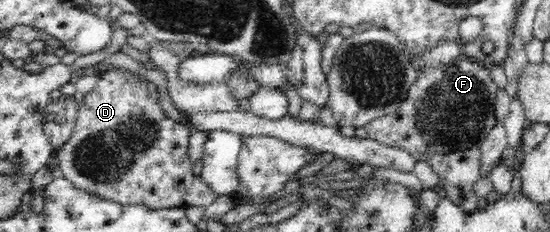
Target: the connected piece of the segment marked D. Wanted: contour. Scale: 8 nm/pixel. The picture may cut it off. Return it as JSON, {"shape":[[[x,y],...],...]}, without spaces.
{"shape":[[[110,69],[99,74],[97,85],[79,105],[74,131],[54,155],[58,157],[59,174],[77,188],[124,206],[142,204],[157,210],[190,206],[207,208],[212,205],[219,195],[201,176],[192,172],[192,162],[188,158],[188,137],[193,130],[167,117],[158,103],[158,97],[154,82],[125,69]]]}

